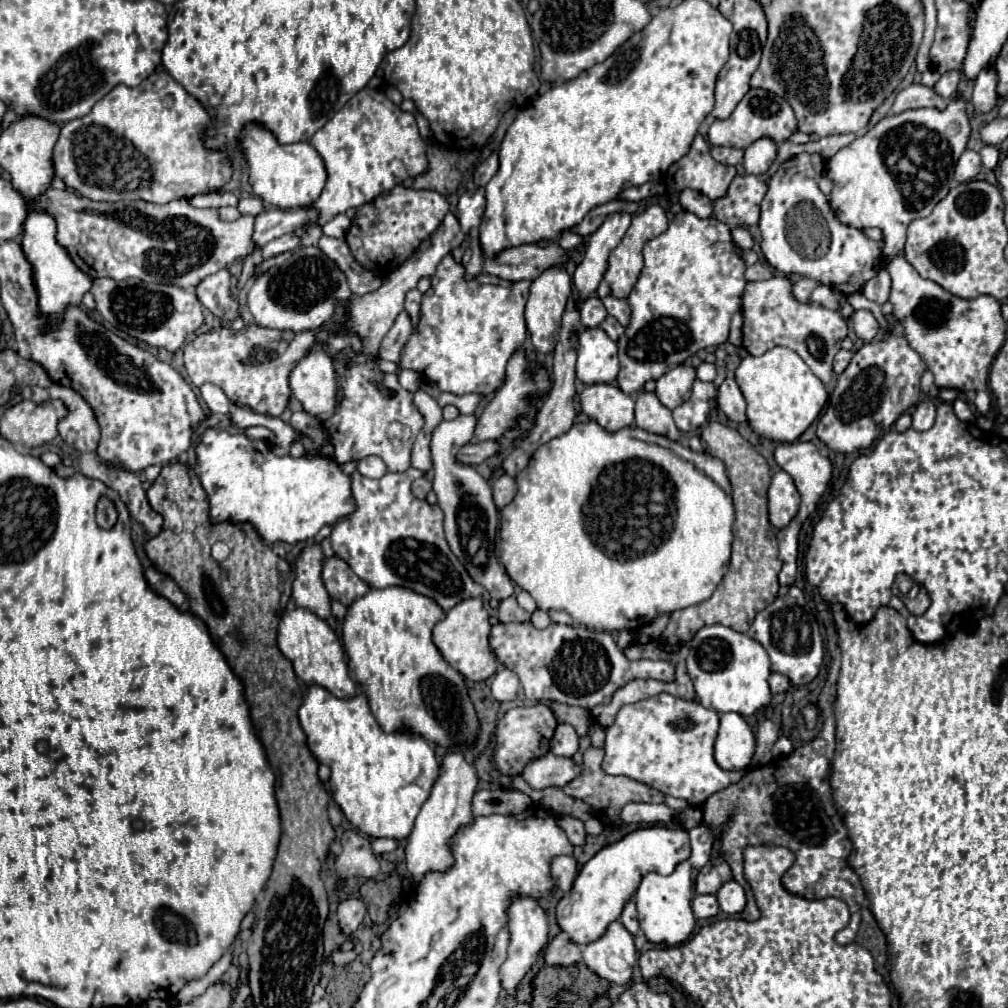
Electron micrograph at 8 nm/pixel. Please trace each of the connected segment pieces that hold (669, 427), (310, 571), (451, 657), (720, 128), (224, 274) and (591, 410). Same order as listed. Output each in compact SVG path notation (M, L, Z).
M638 393L636 399L636 427L648 431L648 433L656 433L656 435L664 435L672 441L680 439L680 431L674 425L672 419L672 411L668 411L658 399L656 393Z
M308 543L296 559L296 579L292 585L292 599L298 607L308 607L312 613L328 619L330 595L324 587L322 543Z
M480 597L476 599L464 599L458 605L454 605L446 617L436 623L434 627L434 645L442 653L442 657L466 679L470 681L484 681L488 679L496 669L498 669L498 659L492 653L488 645L488 635L490 635L490 615L484 609L484 603Z
M750 89L728 119L724 119L724 121L716 119L710 125L708 139L712 145L718 145L718 147L746 149L762 137L772 139L774 143L780 145L780 143L788 141L792 137L792 133L796 133L796 131L798 131L798 121L786 99L782 99L770 91L764 91L764 89Z
M218 271L216 275L210 275L208 279L204 279L204 283L200 283L200 287L196 287L196 295L200 299L200 303L210 309L216 317L220 317L222 321L234 321L240 317L238 311L238 303L230 293L230 271Z
M614 383L590 385L580 393L580 407L604 431L616 433L634 425L634 397L620 391Z

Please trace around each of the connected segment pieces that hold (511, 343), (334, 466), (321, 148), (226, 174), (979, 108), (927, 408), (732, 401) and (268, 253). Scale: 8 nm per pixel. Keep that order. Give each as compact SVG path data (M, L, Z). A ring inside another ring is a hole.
M452 255L444 257L436 275L432 277L432 287L422 297L420 321L402 349L400 369L412 369L424 379L434 381L440 391L448 391L454 395L478 393L486 397L494 393L502 385L506 361L518 347L524 345L526 339L524 307L528 301L528 287L530 281L510 283L484 273L474 279L466 279L464 265L458 265Z
M208 427L200 439L200 443L196 445L196 457L198 457L198 477L200 483L204 487L204 491L208 493L210 499L210 523L224 523L224 521L232 521L232 523L252 523L254 529L260 533L260 537L266 543L276 543L276 541L284 541L284 543L298 543L298 541L308 541L314 539L316 533L324 527L324 525L334 525L336 519L350 515L354 511L354 503L352 503L352 491L350 491L350 475L344 475L338 467L338 463L332 457L326 455L302 455L302 457L292 457L292 455L284 455L284 457L276 457L272 451L270 453L262 453L256 449L256 441L252 441L250 437L246 437L244 433L230 433L226 429L220 427Z
M364 87L358 91L312 139L310 143L316 147L320 157L326 163L328 181L320 195L320 203L314 203L316 209L320 209L320 227L326 225L330 219L334 219L338 213L344 213L352 207L360 207L364 203L374 201L384 191L390 191L392 187L400 185L408 177L416 177L426 171L428 159L426 159L426 143L422 141L418 133L418 125L412 113L402 111L398 105L394 105L382 91Z
M160 69L138 87L116 85L92 107L88 115L64 123L54 147L54 171L68 189L92 201L150 201L164 205L174 199L190 199L198 193L218 191L230 181L234 169L224 155L204 151L200 131L208 123L208 111L188 95L166 69Z
M986 67L974 81L972 103L976 113L988 113L998 103L998 73L994 67Z
M924 399L920 401L916 407L914 407L914 413L912 413L912 427L918 429L918 431L924 431L924 429L930 429L934 425L934 419L936 419L936 401L934 399Z
M724 381L718 387L718 407L726 413L726 417L734 423L748 423L746 417L746 401L740 387L734 381Z
M288 233L288 235L282 235L278 239L272 239L270 243L266 243L262 247L262 257L264 259L272 259L272 257L278 257L282 253L288 253L288 251L294 251L300 247L300 237L294 235L294 233Z

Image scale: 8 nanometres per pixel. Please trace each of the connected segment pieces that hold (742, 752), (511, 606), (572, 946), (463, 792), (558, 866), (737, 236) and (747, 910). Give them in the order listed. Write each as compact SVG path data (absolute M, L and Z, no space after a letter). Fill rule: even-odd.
M722 713L714 745L714 759L724 771L748 769L754 755L754 733L742 715Z
M508 597L504 601L500 601L498 607L498 621L500 623L514 623L514 621L530 621L530 613L526 613L522 607L518 607L516 597Z
M558 933L544 947L544 959L548 965L566 967L566 965L578 963L582 959L582 951L580 951L580 945L568 941L568 937L564 933Z
M450 751L444 755L440 763L440 775L432 787L430 797L424 801L414 829L410 837L406 839L406 867L410 871L410 877L414 885L418 885L426 873L438 871L444 873L454 865L454 853L450 847L452 837L458 833L460 827L466 827L474 821L472 813L472 797L476 793L478 785L478 773L472 763L466 761L462 751Z
M558 855L552 859L552 877L564 893L568 893L572 889L576 875L578 875L578 867L576 867L576 859L572 855Z
M734 227L732 229L732 239L734 239L734 243L740 247L740 249L752 249L752 245L754 245L754 241L752 241L752 237L750 237L750 233L744 229L744 227Z
M768 767L748 769L738 783L710 795L704 803L704 823L720 839L720 849L728 865L732 867L734 881L738 881L746 891L746 907L742 911L744 921L756 921L760 917L754 895L744 879L743 851L748 845L786 845L794 855L794 865L784 873L784 887L804 899L824 899L814 897L812 887L812 849L816 849L818 861L826 861L826 897L842 899L846 905L854 905L856 893L860 891L858 875L848 867L846 859L852 851L852 843L846 831L836 831L828 815L824 813L816 791L802 783L784 783L770 773Z

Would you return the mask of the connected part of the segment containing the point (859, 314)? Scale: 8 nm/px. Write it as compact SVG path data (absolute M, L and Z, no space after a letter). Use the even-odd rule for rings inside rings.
M854 311L850 317L850 325L856 337L862 341L872 341L878 333L878 323L870 311Z

